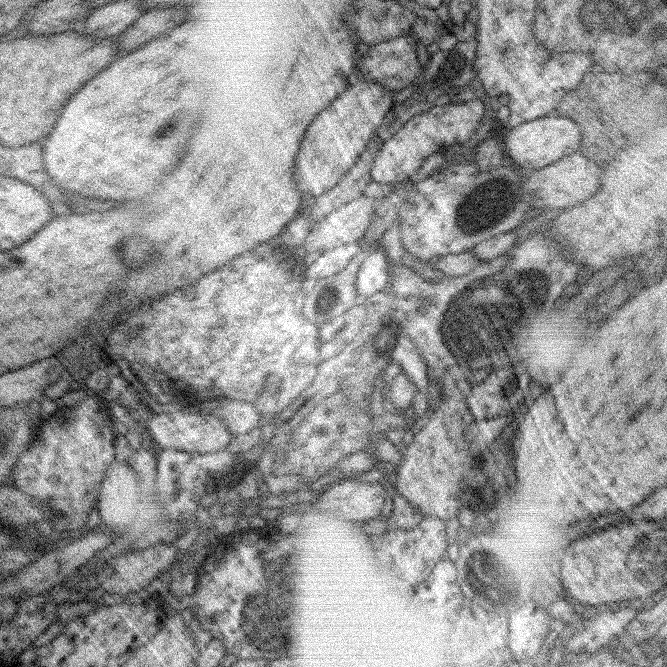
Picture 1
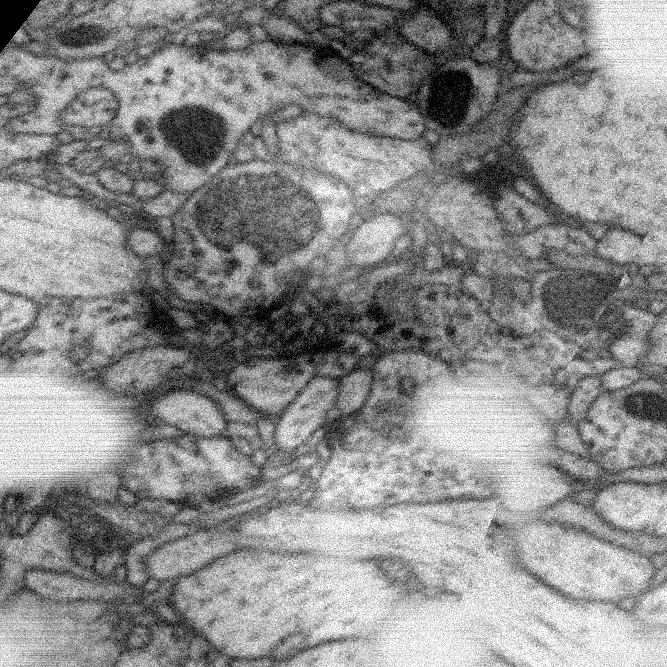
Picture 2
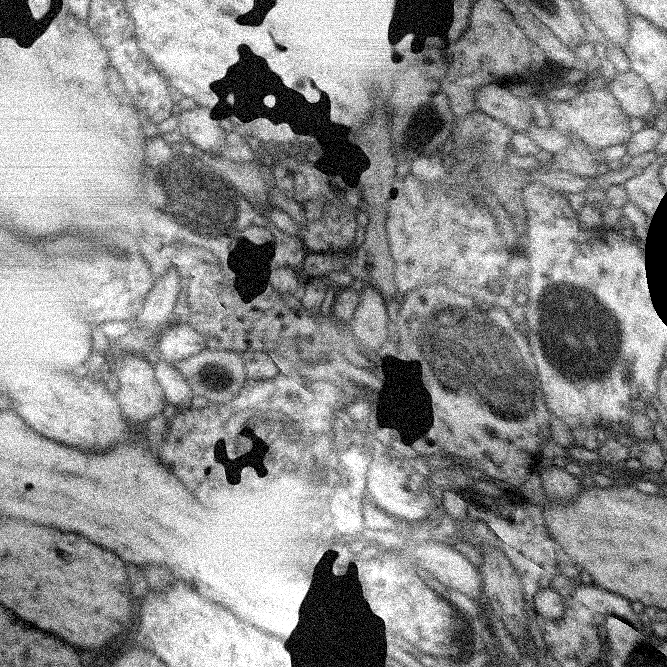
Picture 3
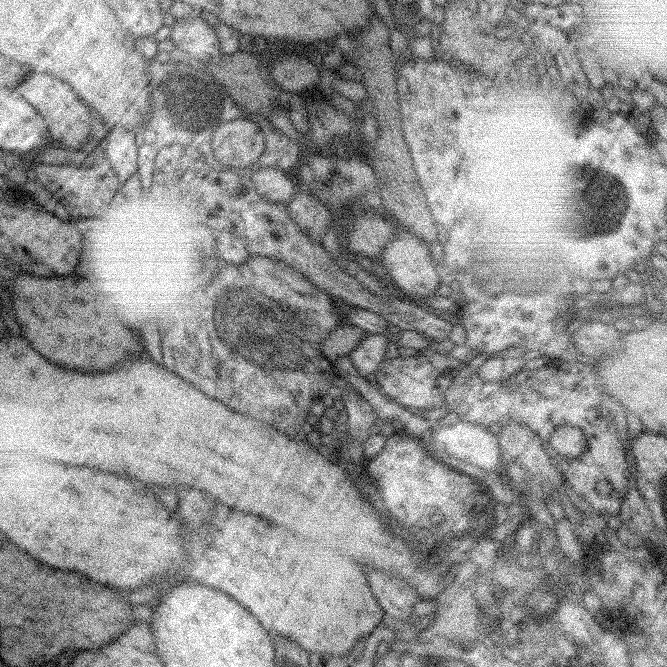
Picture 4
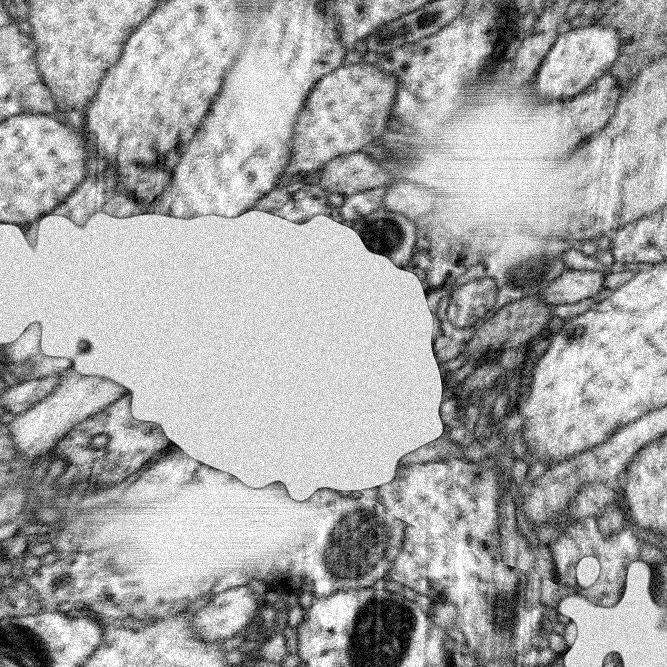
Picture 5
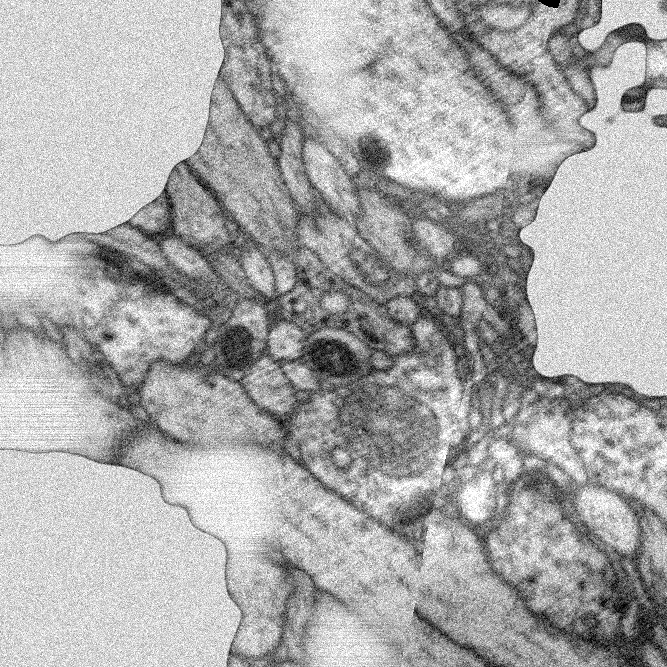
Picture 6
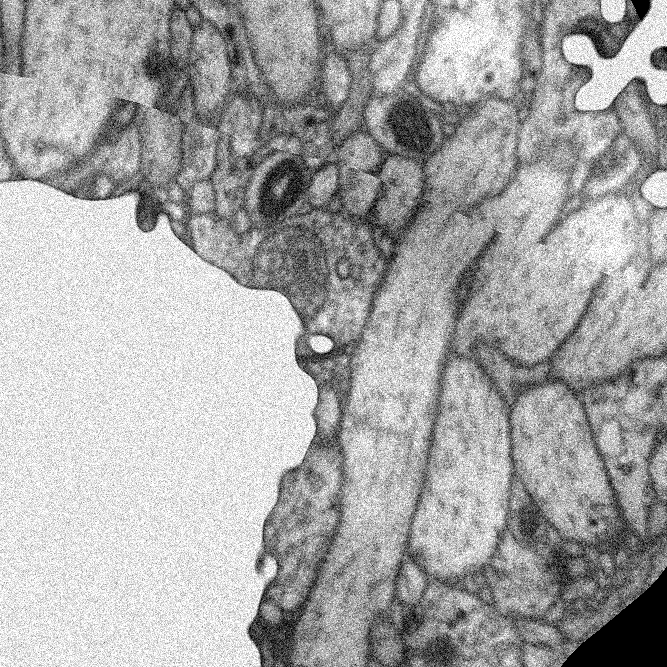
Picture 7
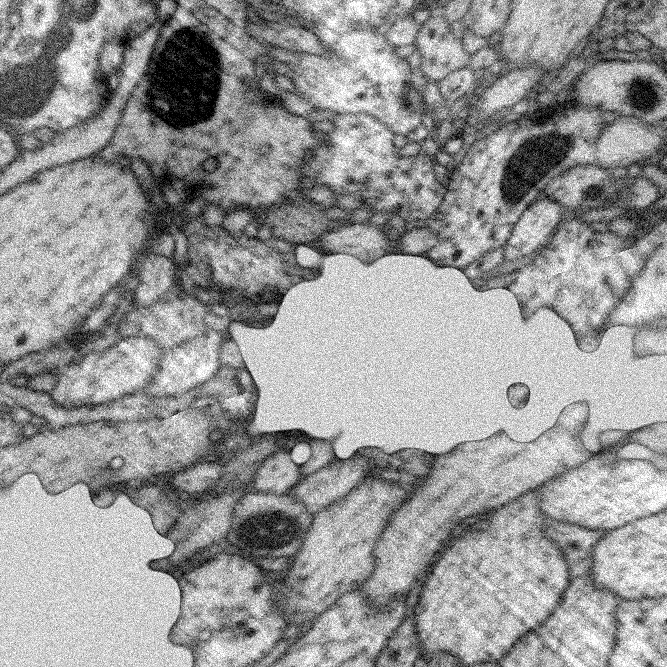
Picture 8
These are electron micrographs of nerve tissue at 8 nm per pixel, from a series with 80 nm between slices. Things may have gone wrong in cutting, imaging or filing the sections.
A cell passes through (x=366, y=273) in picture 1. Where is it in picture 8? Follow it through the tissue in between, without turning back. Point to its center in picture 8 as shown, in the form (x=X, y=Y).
(x=280, y=473)

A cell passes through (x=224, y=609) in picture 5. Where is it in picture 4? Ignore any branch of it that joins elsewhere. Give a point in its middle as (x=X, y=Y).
(x=595, y=340)

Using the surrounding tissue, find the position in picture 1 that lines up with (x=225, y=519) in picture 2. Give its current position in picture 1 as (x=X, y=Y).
(x=49, y=394)

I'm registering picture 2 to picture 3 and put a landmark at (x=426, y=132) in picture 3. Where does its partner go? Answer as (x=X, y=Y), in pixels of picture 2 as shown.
(x=444, y=96)

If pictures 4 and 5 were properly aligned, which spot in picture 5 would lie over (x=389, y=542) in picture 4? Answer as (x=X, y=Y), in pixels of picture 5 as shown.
(x=97, y=395)

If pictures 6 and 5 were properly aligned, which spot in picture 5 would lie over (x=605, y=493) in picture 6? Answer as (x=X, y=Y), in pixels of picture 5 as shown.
(x=184, y=478)

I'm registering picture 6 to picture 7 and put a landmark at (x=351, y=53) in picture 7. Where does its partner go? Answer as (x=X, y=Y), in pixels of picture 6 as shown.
(x=234, y=263)

